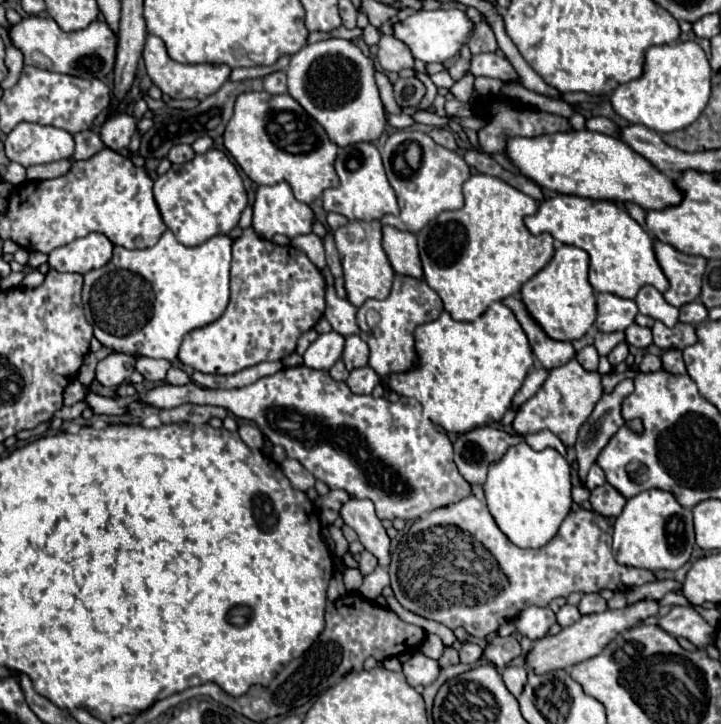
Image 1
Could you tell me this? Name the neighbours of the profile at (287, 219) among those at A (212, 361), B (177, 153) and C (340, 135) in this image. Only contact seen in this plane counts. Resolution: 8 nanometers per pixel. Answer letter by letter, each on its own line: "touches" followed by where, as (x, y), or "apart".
A: touches (259, 234)
B: apart
C: apart

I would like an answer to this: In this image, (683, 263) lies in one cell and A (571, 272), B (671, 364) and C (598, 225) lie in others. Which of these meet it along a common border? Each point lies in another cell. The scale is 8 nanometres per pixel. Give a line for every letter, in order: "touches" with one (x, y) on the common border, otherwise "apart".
A: apart
B: apart
C: touches (660, 266)

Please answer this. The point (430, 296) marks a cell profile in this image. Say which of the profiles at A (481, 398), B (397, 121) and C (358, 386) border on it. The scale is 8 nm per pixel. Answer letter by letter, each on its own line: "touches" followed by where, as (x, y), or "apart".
A: touches (414, 347)
B: apart
C: touches (376, 373)

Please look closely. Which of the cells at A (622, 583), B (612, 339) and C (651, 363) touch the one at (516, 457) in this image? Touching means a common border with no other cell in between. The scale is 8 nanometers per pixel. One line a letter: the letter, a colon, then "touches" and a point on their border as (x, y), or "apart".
A: touches (512, 541)
B: apart
C: apart

